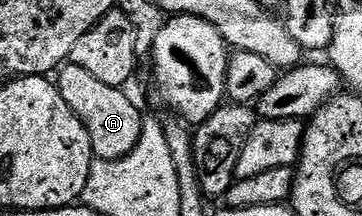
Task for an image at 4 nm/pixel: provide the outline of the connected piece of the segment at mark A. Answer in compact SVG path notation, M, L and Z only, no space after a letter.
M71 61L59 68L54 82L62 93L62 101L70 105L70 109L82 121L86 133L90 133L90 145L95 158L121 159L134 149L134 145L138 145L145 116L140 115L135 101L127 95L127 90L98 81L98 77L93 77L88 70L82 69L82 65Z

